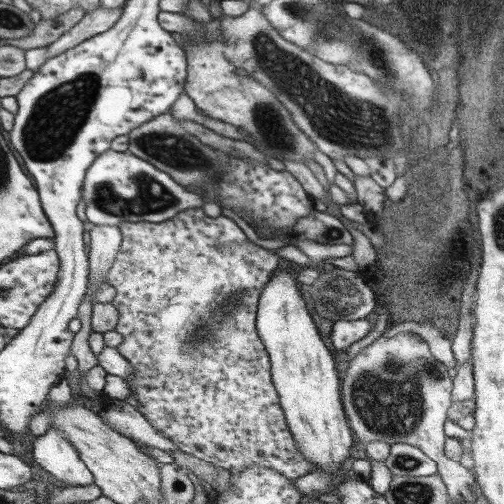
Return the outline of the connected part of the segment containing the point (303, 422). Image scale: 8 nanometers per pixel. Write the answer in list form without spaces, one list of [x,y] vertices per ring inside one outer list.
[[[286,270],[276,272],[263,290],[264,300],[259,300],[259,336],[264,336],[263,344],[268,344],[267,352],[272,352],[271,376],[276,376],[276,388],[280,388],[279,399],[289,427],[300,452],[312,461],[313,470],[334,473],[348,460],[354,442],[353,430],[342,408],[343,396],[340,396],[340,378],[334,358],[320,340],[294,274]]]

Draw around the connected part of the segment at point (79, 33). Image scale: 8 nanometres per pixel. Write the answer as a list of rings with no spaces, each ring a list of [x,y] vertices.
[[[100,6],[86,12],[76,26],[62,34],[56,42],[46,46],[49,58],[54,58],[57,54],[62,54],[101,32],[106,32],[123,17],[123,13],[123,6],[120,8]]]

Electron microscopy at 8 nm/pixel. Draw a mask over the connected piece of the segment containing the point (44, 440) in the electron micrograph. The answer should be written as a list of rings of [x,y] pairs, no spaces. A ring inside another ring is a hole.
[[[49,427],[46,433],[36,437],[36,442],[31,446],[33,458],[48,474],[52,474],[60,482],[70,486],[88,486],[94,482],[91,469],[81,459],[77,448],[56,427]]]

